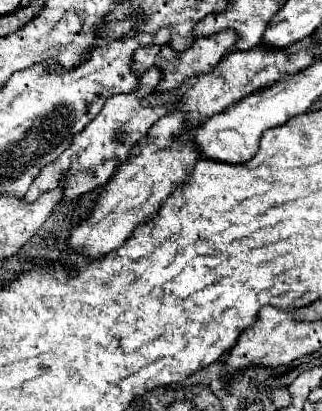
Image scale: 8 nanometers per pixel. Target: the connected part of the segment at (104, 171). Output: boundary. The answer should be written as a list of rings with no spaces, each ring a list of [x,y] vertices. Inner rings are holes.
[[[152,67],[148,73],[144,73],[140,77],[136,91],[108,97],[102,111],[96,115],[96,121],[92,121],[92,125],[88,125],[88,129],[84,129],[84,133],[78,133],[74,137],[72,145],[54,163],[50,163],[42,169],[42,173],[36,177],[36,181],[32,183],[28,193],[24,195],[24,201],[34,203],[38,199],[38,195],[54,189],[62,181],[62,177],[64,177],[64,199],[66,201],[80,199],[82,195],[104,185],[110,179],[110,175],[114,173],[114,169],[120,165],[120,161],[124,161],[126,153],[130,153],[132,145],[136,145],[136,141],[140,141],[148,133],[148,129],[160,117],[166,115],[168,105],[142,107],[142,99],[154,91],[154,87],[160,83],[160,77],[162,77],[160,69]]]

